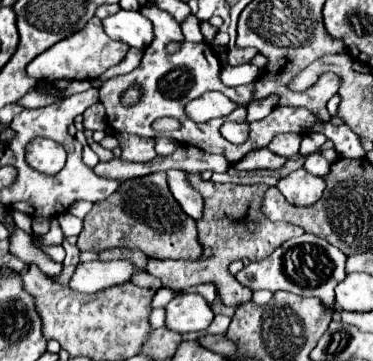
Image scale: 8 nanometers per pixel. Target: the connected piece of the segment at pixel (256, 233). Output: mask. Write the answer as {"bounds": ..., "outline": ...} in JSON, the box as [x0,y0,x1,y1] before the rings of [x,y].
{"bounds":[147,172,303,306],"outline":[[[187,172],[187,180],[193,188],[201,192],[205,198],[205,214],[201,220],[197,220],[199,228],[199,242],[203,246],[203,258],[197,262],[187,260],[153,260],[147,262],[147,272],[163,282],[165,288],[171,290],[187,290],[189,286],[197,286],[203,282],[215,284],[219,298],[225,306],[241,306],[252,298],[252,291],[243,286],[228,269],[233,260],[249,258],[249,260],[263,260],[269,256],[277,246],[281,246],[285,240],[301,236],[303,230],[287,224],[287,222],[271,222],[261,212],[261,204],[265,198],[267,184],[251,184],[251,186],[239,186],[239,184],[215,184],[211,180],[203,180],[201,174]]]}

